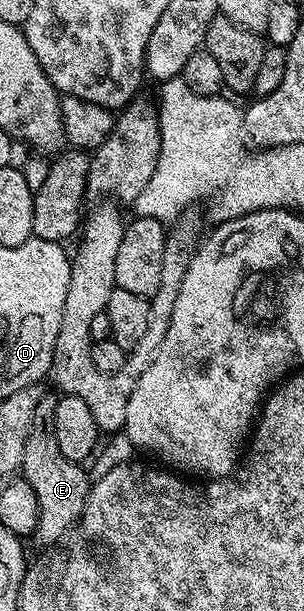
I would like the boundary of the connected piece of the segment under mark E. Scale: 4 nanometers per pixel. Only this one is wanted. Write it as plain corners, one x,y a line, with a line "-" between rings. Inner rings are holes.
41,394
38,409
34,409
30,433
26,437
26,449
22,453
22,477
38,497
38,525
34,539
48,548
59,544
80,522
90,486
85,468
74,461
66,461
66,457
62,457
58,450
58,440
54,437
56,401
55,394

